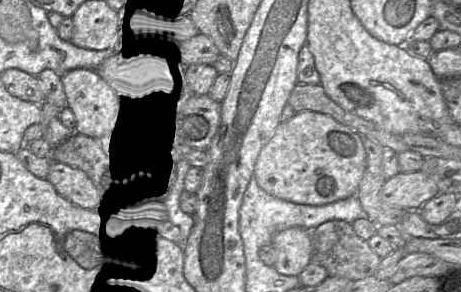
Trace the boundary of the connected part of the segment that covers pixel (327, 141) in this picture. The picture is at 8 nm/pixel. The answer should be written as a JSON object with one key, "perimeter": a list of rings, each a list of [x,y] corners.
{"perimeter":[[[303,111],[279,123],[259,152],[252,179],[263,191],[286,202],[320,206],[355,195],[365,169],[360,134],[329,115]]]}

